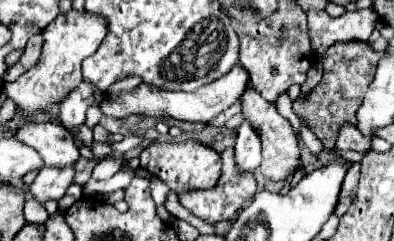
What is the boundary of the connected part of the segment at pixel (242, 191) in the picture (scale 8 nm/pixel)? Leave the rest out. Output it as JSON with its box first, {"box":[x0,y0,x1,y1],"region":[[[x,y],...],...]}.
{"box":[179,148,257,224],"region":[[[227,148],[223,150],[221,154],[221,160],[223,160],[223,170],[221,170],[221,178],[217,182],[215,188],[211,190],[195,190],[195,192],[185,192],[179,196],[179,202],[189,210],[193,212],[197,218],[205,220],[207,224],[215,224],[219,220],[231,220],[235,218],[235,214],[243,208],[243,204],[247,200],[253,198],[253,194],[257,192],[257,182],[253,178],[253,174],[241,174],[233,162],[233,149]]]}

